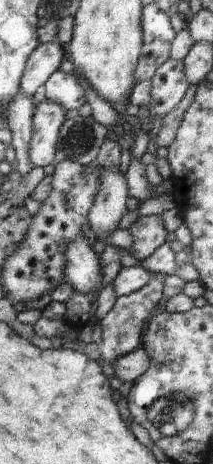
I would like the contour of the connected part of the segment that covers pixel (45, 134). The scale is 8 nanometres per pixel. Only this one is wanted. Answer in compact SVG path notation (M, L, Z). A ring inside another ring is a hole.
M45 99L37 106L31 151L35 167L48 167L58 163L58 144L63 125L67 120L66 115L68 110L52 100Z

